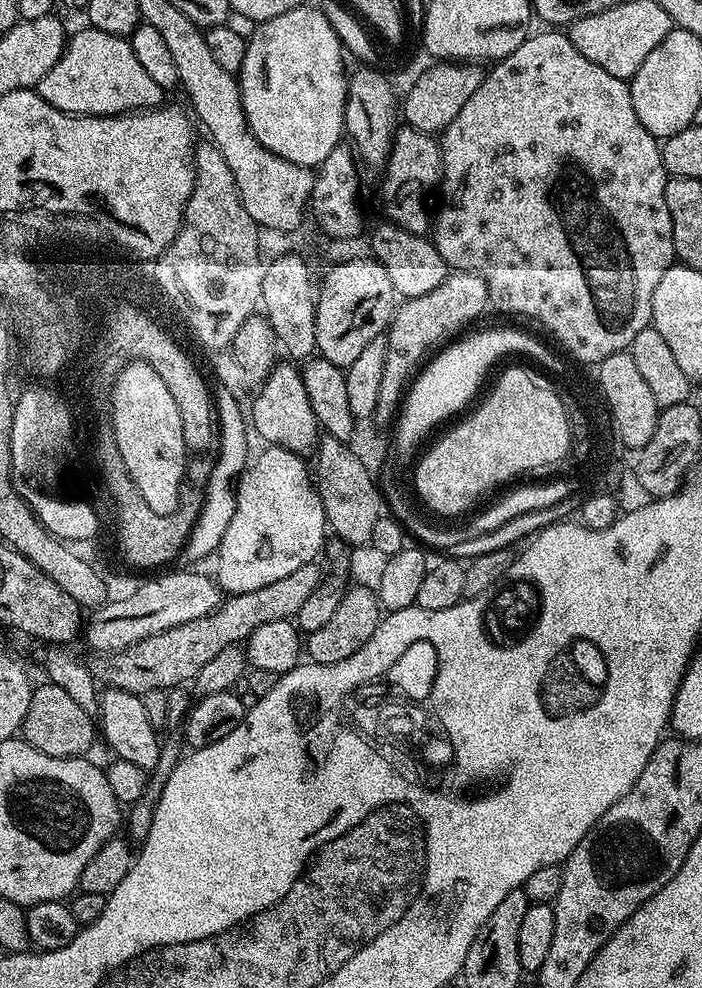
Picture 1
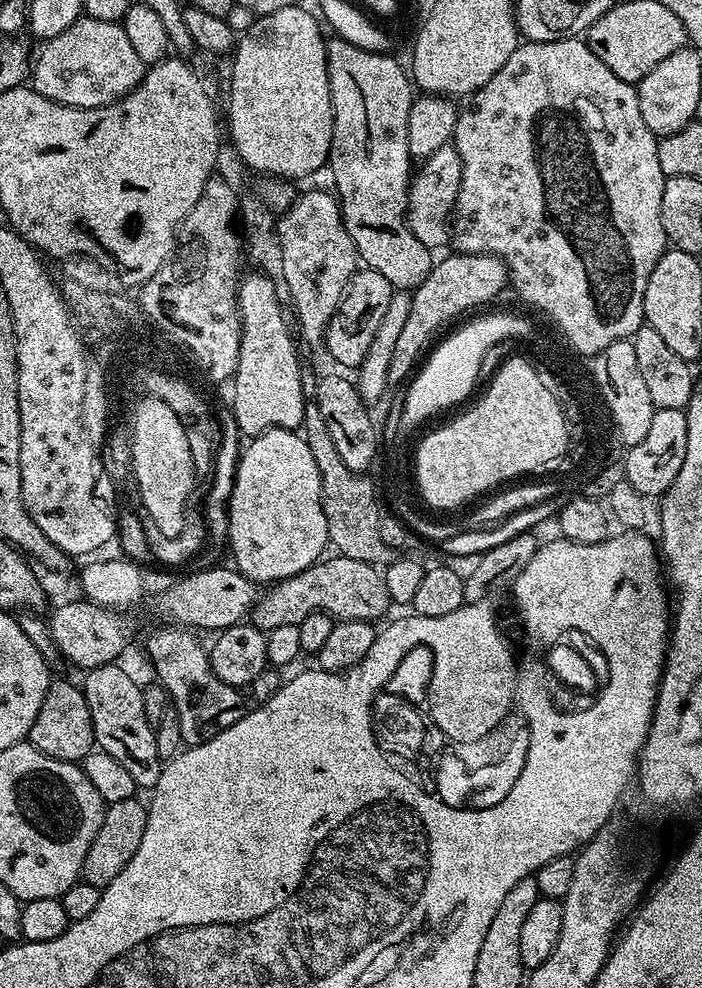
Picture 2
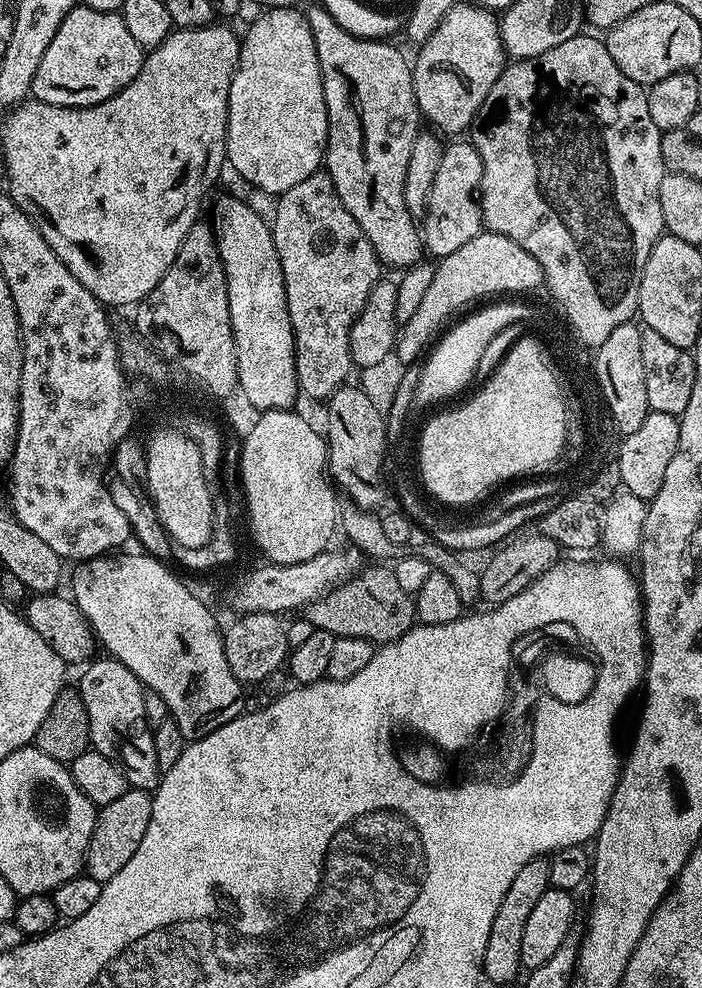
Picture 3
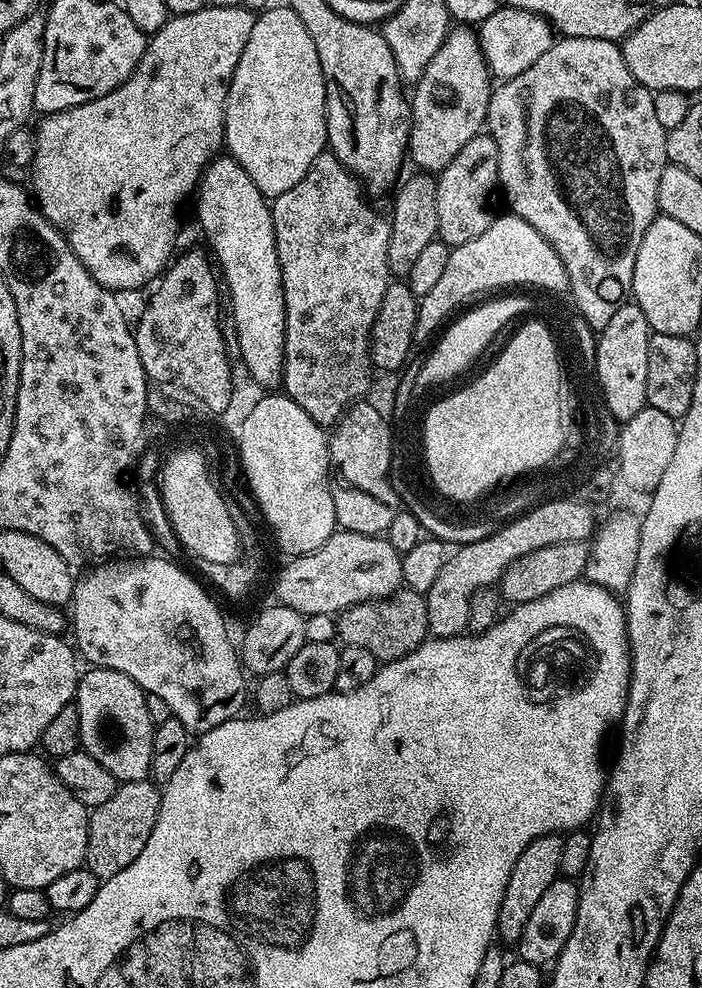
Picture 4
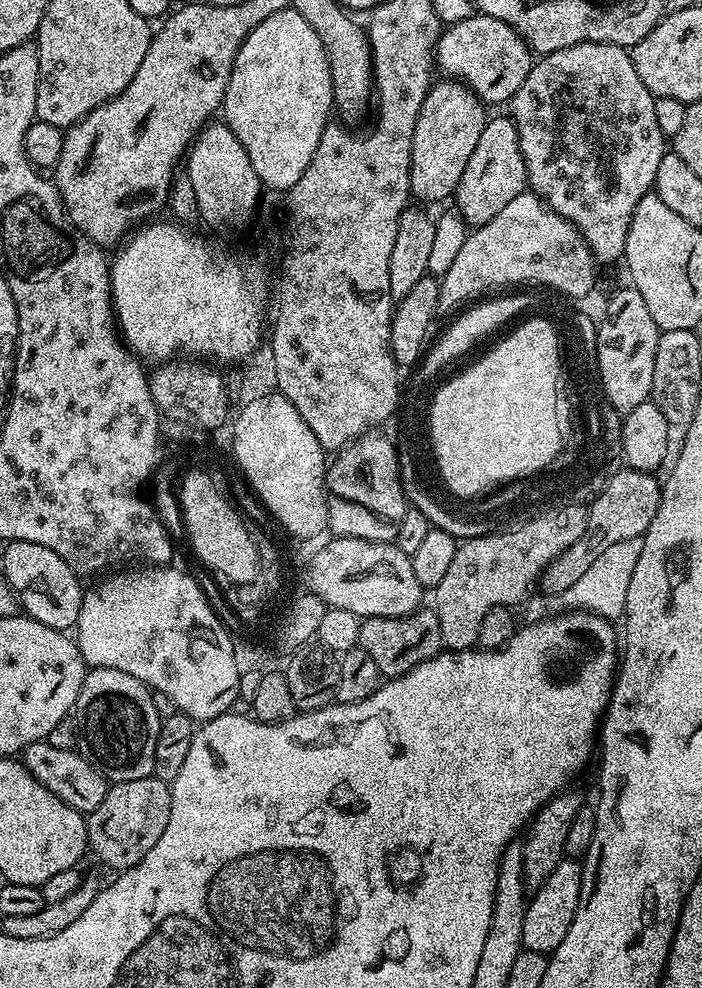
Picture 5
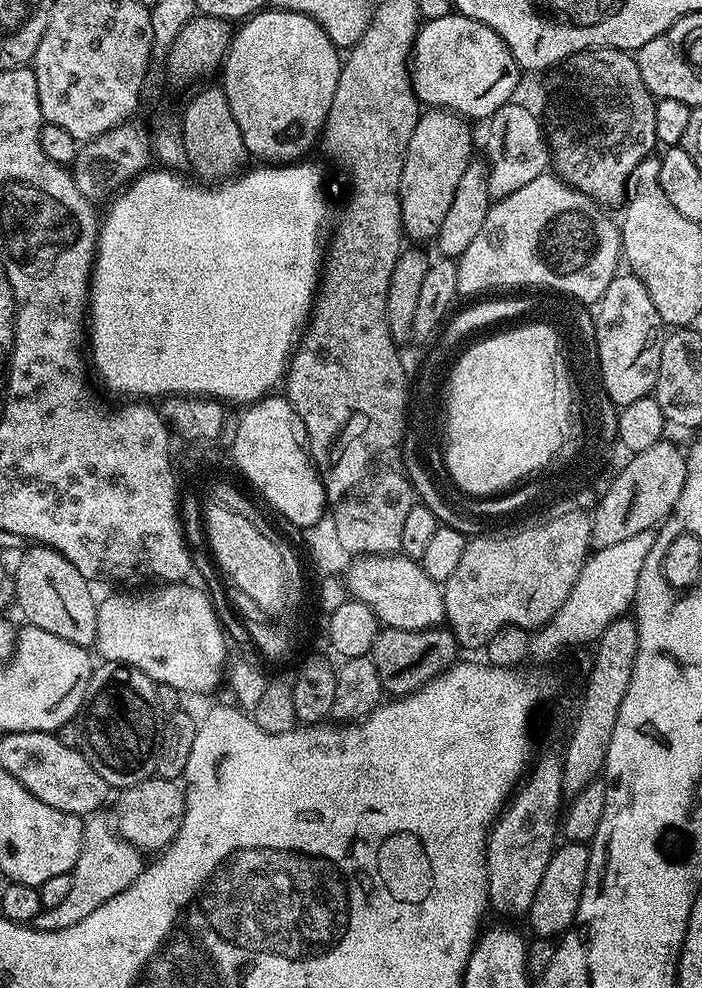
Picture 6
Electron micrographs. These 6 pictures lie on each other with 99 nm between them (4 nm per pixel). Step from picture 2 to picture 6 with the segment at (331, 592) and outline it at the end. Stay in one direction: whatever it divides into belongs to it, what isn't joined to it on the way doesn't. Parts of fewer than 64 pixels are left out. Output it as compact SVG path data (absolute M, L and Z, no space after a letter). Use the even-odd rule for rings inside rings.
M447 627L426 630L384 628L376 636L371 658L380 675L380 687L393 697L408 696L457 663L458 645Z

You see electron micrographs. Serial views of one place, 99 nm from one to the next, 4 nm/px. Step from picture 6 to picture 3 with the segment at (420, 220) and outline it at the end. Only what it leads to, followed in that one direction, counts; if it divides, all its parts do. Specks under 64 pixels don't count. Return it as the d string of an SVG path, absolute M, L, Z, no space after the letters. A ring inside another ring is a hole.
M458 2L444 15L442 22L438 22L434 34L430 34L430 38L426 38L426 42L419 45L417 52L420 53L417 54L416 60L414 56L412 64L412 85L421 117L427 123L429 120L433 124L429 125L445 137L467 133L473 127L476 115L480 113L482 102L486 102L486 94L490 94L494 82L498 82L506 67L506 53L500 37L497 13L480 8L474 2Z

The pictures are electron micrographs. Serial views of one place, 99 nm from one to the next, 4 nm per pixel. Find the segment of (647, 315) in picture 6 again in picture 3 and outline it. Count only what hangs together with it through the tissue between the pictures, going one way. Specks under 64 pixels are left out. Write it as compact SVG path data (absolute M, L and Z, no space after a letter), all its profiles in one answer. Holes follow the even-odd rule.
M629 322L618 326L618 330L613 330L610 338L606 338L606 342L595 349L594 369L614 422L618 427L627 429L628 434L634 434L634 430L642 426L642 418L646 418L650 411L646 402L646 374L642 370L641 325Z

